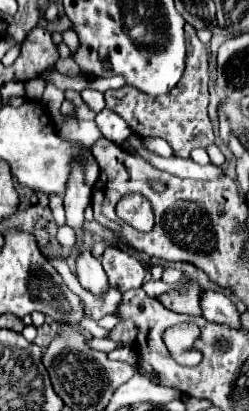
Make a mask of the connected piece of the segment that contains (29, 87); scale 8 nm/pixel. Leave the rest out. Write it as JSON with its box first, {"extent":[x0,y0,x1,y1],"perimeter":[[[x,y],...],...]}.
{"extent":[26,77,46,101],"perimeter":[[[40,77],[38,79],[32,79],[30,83],[26,83],[26,95],[28,95],[28,99],[38,101],[42,97],[42,93],[44,93],[44,87],[46,87],[46,83]]]}

